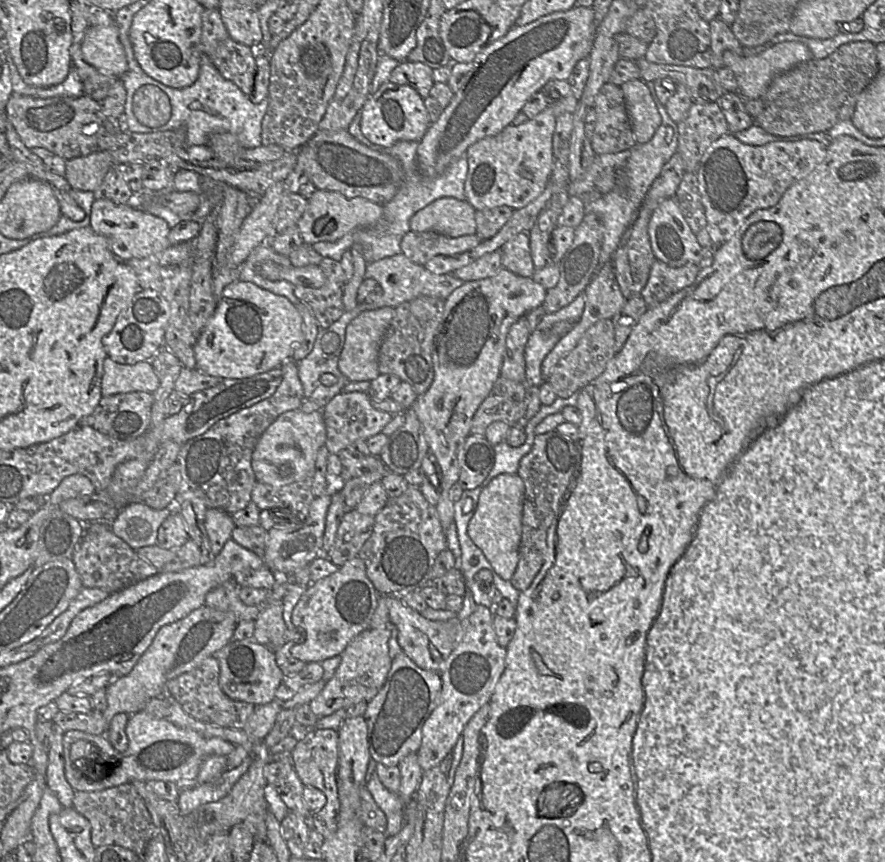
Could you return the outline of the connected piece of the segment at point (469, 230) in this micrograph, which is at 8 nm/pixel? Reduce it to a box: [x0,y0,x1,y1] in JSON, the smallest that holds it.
[410,198,476,238]

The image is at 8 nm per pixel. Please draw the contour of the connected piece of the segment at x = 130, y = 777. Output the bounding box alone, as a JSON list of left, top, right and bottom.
[64,710,236,791]

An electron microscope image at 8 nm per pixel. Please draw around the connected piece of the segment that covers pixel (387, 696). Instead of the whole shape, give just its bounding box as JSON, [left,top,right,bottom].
[363,652,441,766]

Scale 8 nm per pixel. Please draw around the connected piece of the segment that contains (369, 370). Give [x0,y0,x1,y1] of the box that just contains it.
[338,307,396,382]

